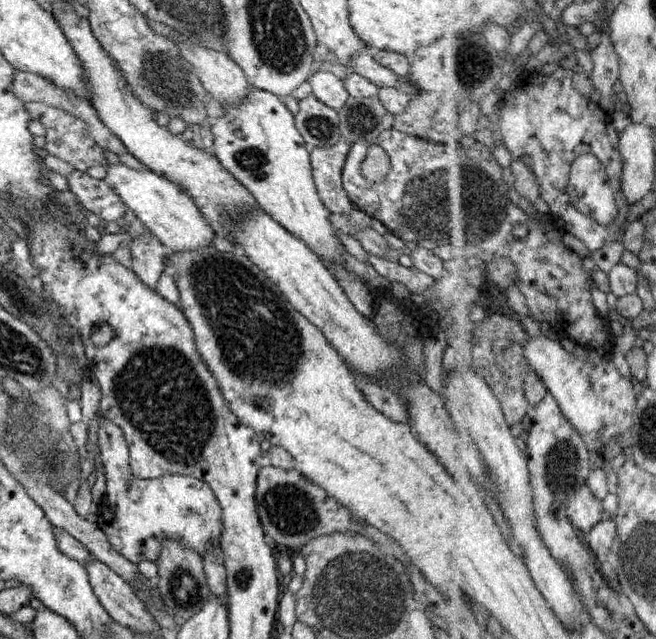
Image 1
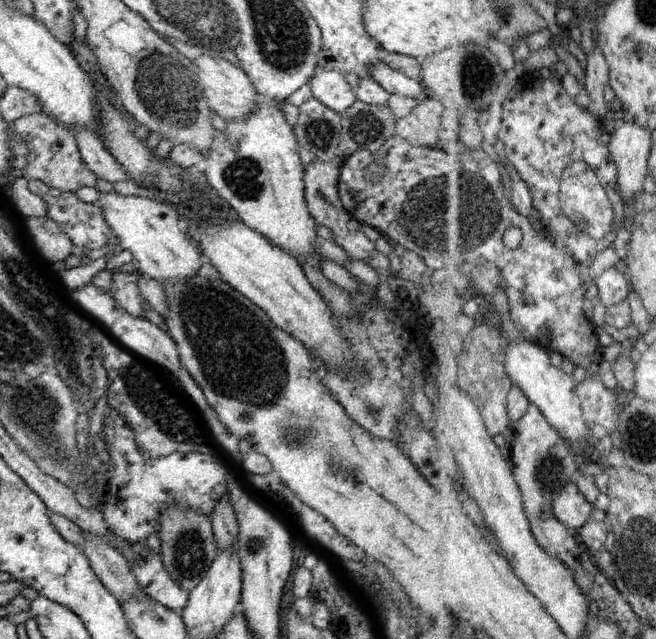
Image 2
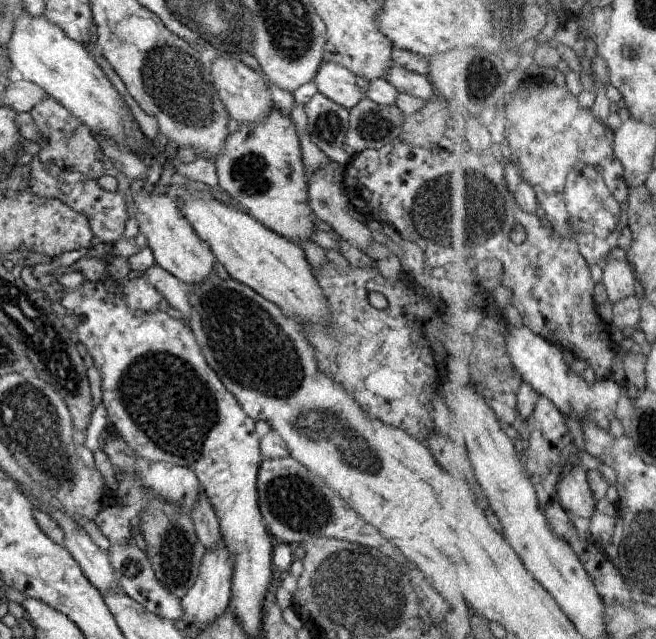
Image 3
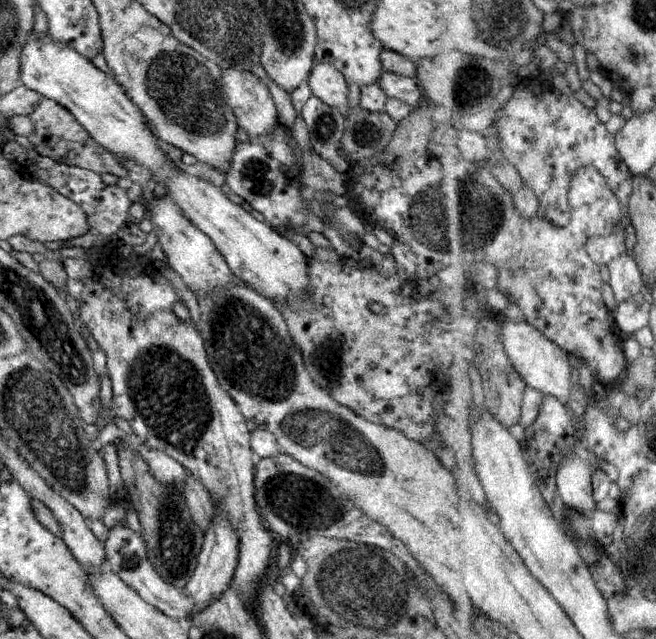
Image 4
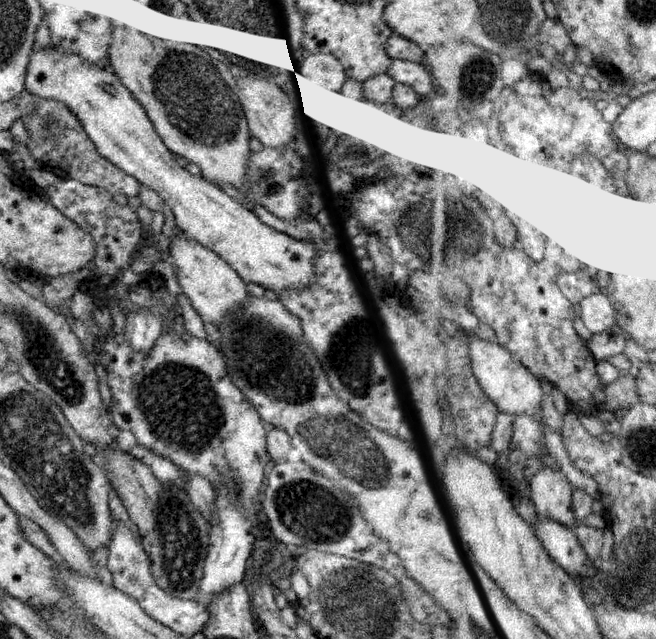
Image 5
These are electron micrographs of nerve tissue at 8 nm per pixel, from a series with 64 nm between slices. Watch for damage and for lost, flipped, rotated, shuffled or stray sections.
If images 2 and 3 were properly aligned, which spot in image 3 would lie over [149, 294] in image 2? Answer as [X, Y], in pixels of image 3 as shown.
[163, 283]

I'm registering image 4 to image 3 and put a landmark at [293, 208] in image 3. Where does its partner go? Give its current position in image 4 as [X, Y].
[298, 213]

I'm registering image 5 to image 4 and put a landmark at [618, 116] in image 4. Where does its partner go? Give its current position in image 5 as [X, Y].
[614, 104]

